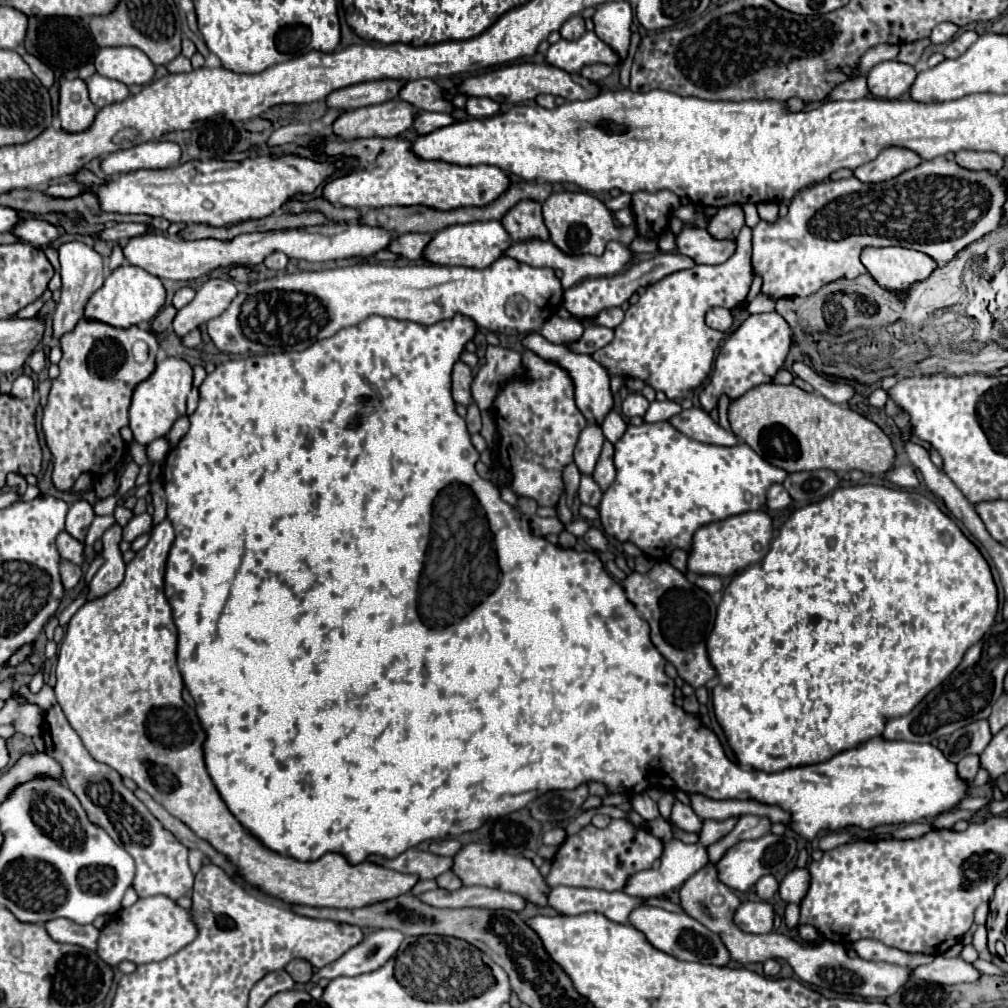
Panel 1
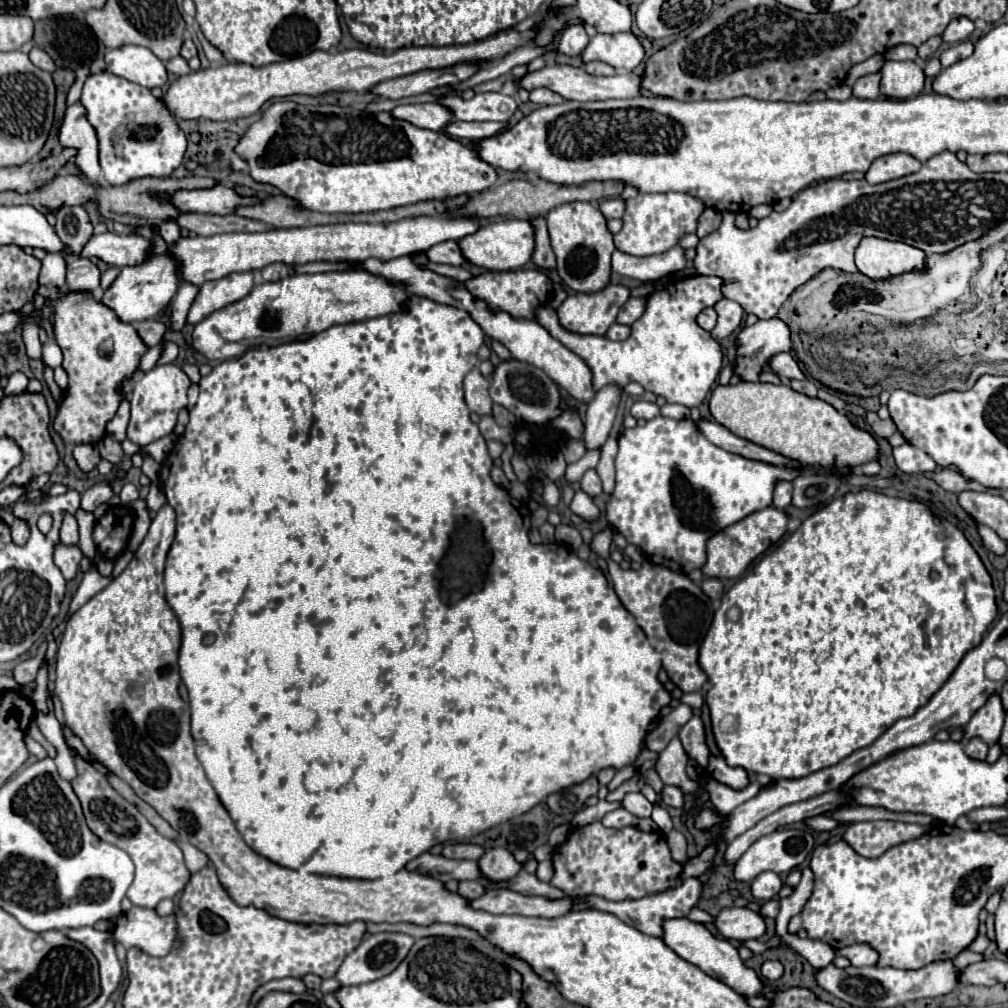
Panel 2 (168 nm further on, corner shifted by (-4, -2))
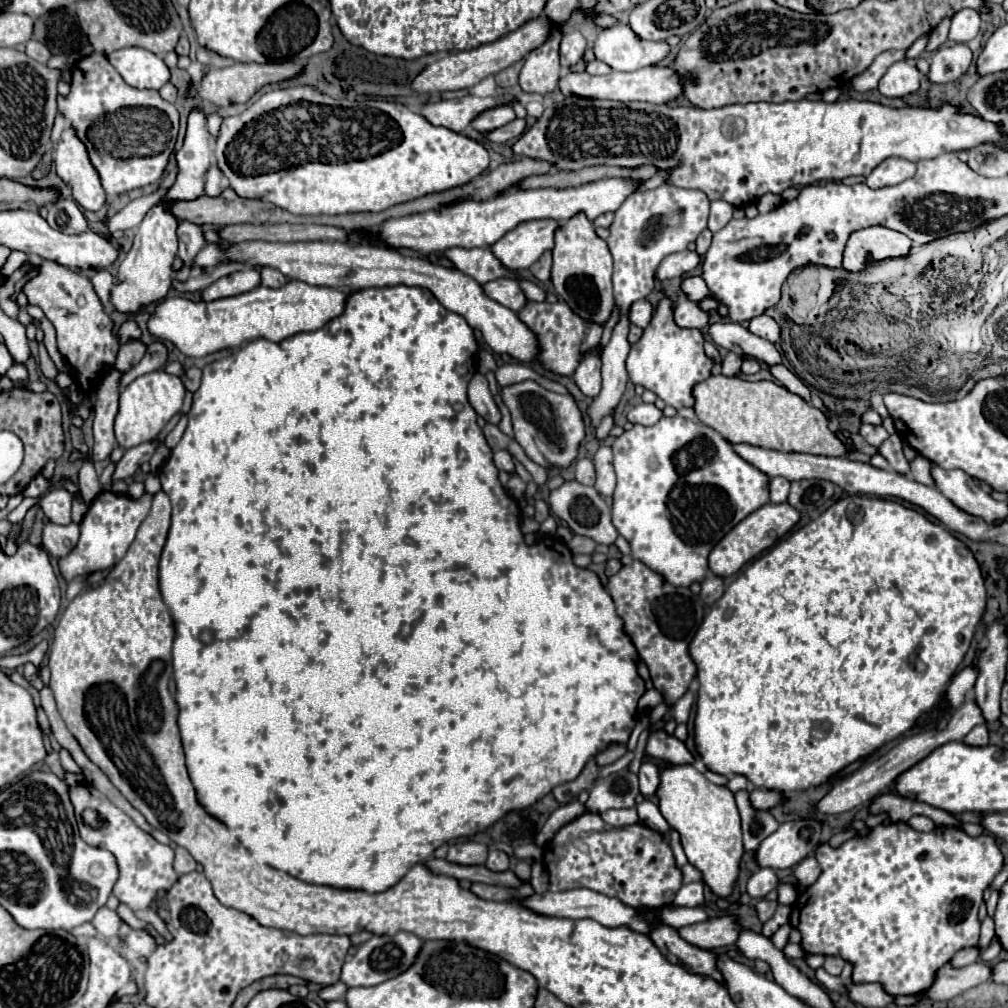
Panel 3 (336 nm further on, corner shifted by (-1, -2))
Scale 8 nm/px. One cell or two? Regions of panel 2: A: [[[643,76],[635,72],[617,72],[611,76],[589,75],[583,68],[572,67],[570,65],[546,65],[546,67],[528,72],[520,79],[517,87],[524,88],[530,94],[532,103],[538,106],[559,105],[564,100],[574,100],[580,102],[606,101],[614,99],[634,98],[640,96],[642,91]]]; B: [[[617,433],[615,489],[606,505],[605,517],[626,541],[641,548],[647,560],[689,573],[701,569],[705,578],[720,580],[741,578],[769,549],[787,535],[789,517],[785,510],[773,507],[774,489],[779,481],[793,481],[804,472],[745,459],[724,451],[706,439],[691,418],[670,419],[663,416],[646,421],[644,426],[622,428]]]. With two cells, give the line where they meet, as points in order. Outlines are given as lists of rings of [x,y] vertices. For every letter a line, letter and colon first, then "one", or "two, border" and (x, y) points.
A: two, border (528, 91), (543, 86), (557, 92), (564, 99)
B: two, border (771, 505), (751, 512), (716, 532), (706, 542), (706, 559), (701, 568)

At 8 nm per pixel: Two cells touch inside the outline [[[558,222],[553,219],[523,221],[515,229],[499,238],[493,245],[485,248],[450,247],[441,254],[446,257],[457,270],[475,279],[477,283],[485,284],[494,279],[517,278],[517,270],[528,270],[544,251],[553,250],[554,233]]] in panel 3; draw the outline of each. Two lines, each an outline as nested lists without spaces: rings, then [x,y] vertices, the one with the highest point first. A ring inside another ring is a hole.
[[[553,219],[523,221],[499,238],[490,249],[503,268],[528,270],[544,251],[553,250],[558,222]]]
[[[490,246],[485,248],[450,247],[441,254],[446,257],[457,270],[475,279],[477,283],[485,284],[494,279],[517,278],[515,272],[503,268],[501,262],[494,257]]]

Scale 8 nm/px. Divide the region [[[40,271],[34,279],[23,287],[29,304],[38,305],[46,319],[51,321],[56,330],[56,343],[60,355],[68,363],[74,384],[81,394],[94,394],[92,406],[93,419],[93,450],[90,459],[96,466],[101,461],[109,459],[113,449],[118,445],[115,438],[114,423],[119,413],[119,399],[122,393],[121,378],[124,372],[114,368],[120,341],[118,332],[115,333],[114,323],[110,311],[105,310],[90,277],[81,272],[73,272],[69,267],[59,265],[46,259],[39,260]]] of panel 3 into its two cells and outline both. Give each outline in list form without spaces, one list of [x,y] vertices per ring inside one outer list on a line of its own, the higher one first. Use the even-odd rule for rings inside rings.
[[[46,259],[39,260],[40,271],[34,279],[23,287],[29,304],[38,305],[46,319],[51,321],[56,330],[56,343],[60,355],[68,363],[74,384],[81,394],[95,394],[105,371],[114,368],[120,341],[115,333],[110,311],[105,310],[90,277],[81,272],[73,272],[69,267]]]
[[[116,368],[107,369],[94,394],[92,409],[95,418],[92,422],[92,432],[95,445],[90,451],[90,459],[96,466],[101,461],[109,459],[113,449],[118,445],[114,423],[119,413],[119,399],[122,393],[120,379],[123,374],[123,371]]]

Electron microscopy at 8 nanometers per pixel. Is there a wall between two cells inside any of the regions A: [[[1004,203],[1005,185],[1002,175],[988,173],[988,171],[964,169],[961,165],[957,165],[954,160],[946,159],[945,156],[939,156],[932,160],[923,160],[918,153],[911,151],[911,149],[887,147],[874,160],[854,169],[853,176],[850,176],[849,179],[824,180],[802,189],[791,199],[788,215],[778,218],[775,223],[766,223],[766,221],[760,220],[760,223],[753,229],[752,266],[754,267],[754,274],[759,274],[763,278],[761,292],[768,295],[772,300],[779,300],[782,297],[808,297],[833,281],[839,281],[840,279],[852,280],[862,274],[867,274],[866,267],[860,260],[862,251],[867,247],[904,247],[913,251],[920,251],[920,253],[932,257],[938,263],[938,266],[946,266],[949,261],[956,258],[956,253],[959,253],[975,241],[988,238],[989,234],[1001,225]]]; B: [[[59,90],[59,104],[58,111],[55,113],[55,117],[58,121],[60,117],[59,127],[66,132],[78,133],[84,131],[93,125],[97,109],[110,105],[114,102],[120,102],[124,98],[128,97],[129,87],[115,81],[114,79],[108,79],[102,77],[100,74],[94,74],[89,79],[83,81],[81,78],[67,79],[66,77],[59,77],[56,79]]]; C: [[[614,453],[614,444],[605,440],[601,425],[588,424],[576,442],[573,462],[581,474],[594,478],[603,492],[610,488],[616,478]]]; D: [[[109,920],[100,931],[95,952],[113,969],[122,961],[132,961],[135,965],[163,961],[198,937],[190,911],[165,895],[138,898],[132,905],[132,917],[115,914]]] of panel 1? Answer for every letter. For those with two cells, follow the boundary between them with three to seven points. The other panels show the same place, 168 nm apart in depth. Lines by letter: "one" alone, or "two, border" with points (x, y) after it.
A: two, border (923, 160), (917, 165), (882, 182), (866, 183), (853, 176)
B: two, border (85, 81), (89, 98), (97, 108)
C: two, border (604, 439), (598, 458), (591, 476)
D: one

